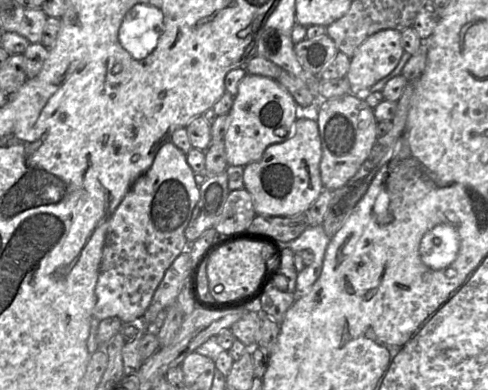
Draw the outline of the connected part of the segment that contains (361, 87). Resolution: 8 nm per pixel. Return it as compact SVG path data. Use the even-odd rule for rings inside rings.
M381 30L369 37L351 57L346 79L352 94L364 94L398 65L404 50L401 32Z

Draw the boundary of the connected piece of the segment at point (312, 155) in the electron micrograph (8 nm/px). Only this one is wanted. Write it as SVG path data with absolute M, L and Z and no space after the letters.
M299 118L288 139L268 146L259 161L244 167L244 188L251 194L256 215L295 216L307 212L324 188L320 176L321 157L322 147L317 120Z

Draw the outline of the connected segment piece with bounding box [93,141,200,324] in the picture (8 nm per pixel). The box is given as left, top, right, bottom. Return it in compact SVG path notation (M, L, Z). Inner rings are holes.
M171 141L166 142L158 150L151 167L131 186L109 221L95 286L94 319L118 317L128 324L144 315L166 270L188 248L185 229L199 197L200 187L195 182L186 154Z

